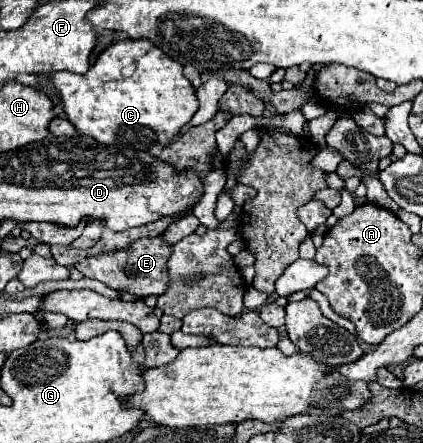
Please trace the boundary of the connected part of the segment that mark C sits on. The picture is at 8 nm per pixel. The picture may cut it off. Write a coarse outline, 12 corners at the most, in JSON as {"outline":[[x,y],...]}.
{"outline":[[146,38],[54,72],[68,120],[110,146],[164,148],[198,110]]}

